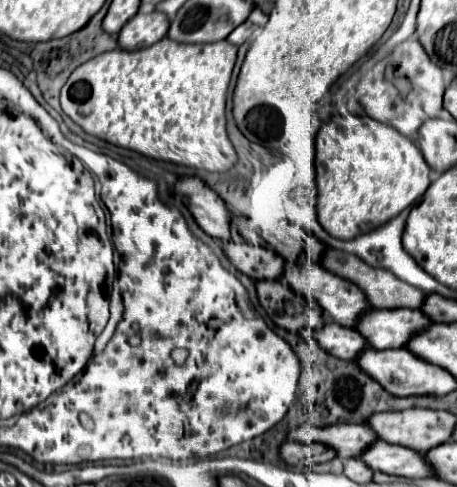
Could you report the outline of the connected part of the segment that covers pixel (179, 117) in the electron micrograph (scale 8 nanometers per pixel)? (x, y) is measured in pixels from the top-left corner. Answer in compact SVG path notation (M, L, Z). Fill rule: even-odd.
M168 37L142 51L122 51L120 47L106 51L72 71L60 93L62 111L78 123L88 135L104 139L112 145L132 149L150 159L172 161L178 165L228 171L236 163L236 151L226 135L226 89L236 61L236 45L216 41L206 45L186 45Z

